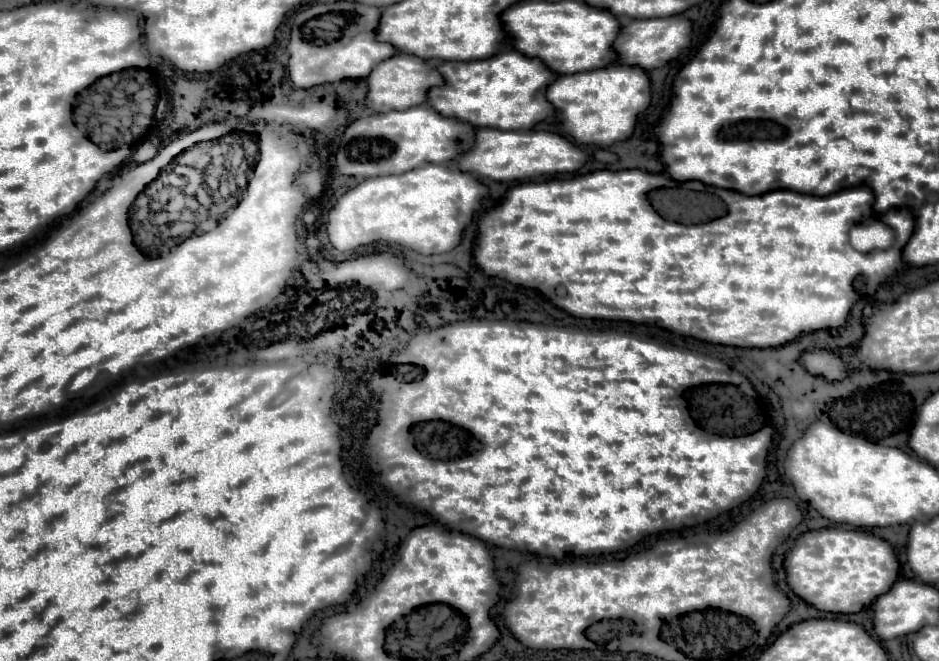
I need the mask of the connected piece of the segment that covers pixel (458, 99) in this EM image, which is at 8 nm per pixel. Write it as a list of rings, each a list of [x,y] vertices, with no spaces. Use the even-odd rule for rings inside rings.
[[[513,47],[499,51],[491,59],[467,63],[443,61],[439,63],[439,71],[445,85],[429,89],[427,103],[445,117],[457,117],[475,127],[527,131],[555,113],[545,91],[557,79],[557,73],[553,73],[541,59],[527,57]]]

